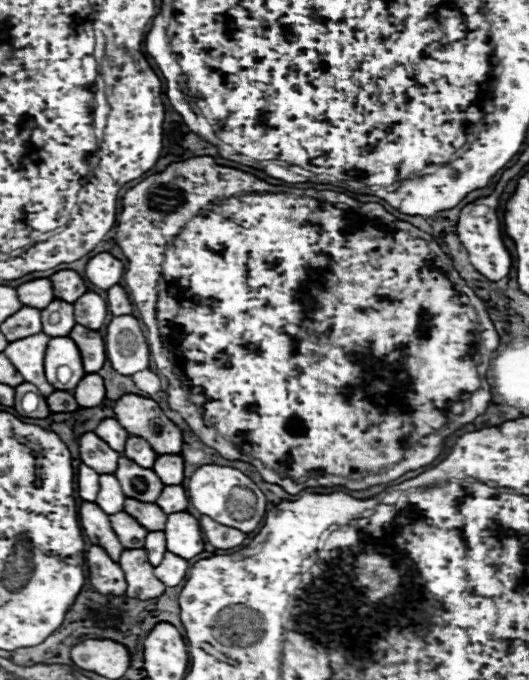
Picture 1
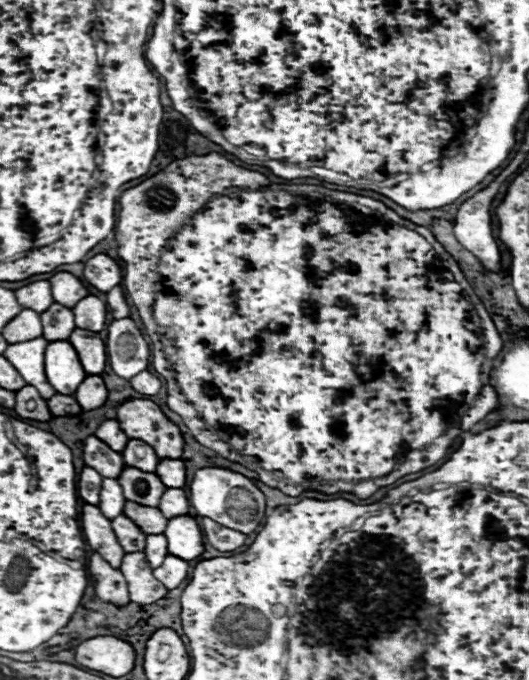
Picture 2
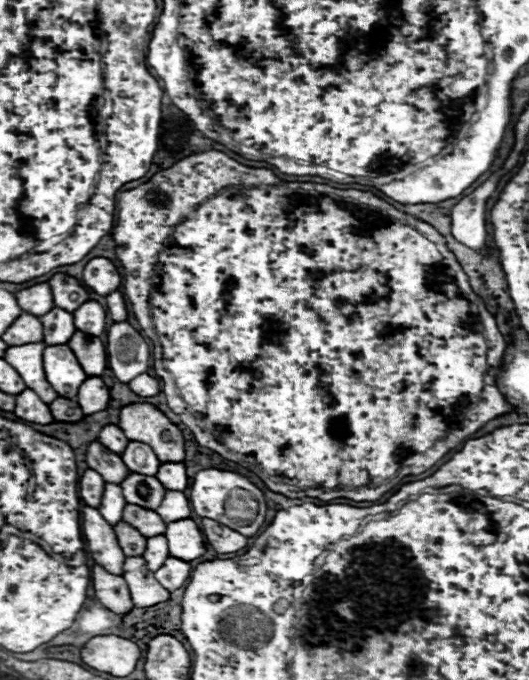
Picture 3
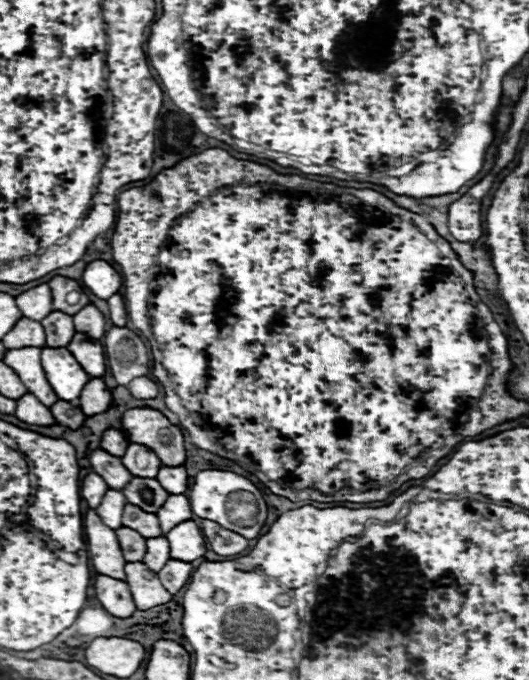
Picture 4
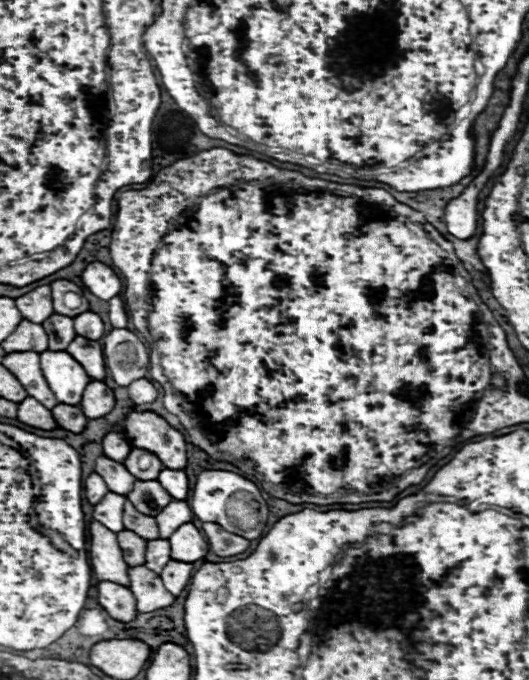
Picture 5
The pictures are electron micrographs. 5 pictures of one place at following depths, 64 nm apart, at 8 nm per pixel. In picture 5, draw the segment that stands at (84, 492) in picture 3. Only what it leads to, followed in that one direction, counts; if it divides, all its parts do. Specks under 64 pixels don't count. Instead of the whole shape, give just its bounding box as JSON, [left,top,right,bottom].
[84,474,108,506]

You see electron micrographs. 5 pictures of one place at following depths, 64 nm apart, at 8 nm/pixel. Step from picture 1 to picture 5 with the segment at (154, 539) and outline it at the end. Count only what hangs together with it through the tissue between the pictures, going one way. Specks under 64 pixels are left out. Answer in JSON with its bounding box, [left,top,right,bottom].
[144,540,170,574]

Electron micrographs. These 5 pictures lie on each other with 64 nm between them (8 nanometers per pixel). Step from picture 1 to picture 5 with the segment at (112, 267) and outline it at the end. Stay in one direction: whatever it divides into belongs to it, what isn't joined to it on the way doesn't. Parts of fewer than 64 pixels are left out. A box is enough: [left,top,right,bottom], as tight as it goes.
[82,262,122,300]

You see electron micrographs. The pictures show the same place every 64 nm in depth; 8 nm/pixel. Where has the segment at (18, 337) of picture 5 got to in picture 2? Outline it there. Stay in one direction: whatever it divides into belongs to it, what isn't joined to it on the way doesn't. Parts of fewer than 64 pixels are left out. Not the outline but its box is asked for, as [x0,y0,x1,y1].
[2,308,42,344]

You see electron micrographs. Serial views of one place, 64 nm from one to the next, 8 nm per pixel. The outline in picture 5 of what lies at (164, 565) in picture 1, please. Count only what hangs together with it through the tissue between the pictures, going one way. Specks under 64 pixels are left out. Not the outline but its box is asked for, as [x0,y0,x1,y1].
[160,560,194,596]

